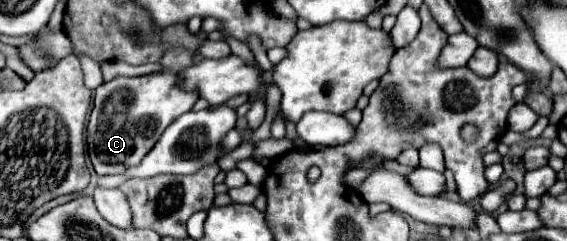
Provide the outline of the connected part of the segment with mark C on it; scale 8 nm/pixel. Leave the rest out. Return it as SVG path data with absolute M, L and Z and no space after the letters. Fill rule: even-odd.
M169 71L143 77L115 77L99 85L87 125L87 147L97 175L123 173L137 165L153 149L163 131L177 117L193 109L197 99L199 93L183 89L179 77Z

